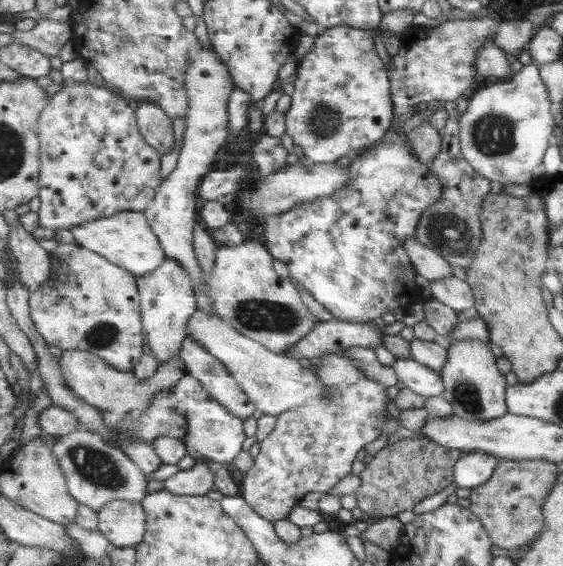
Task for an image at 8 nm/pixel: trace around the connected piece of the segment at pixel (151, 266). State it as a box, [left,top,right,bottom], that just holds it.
[69,212,168,277]

